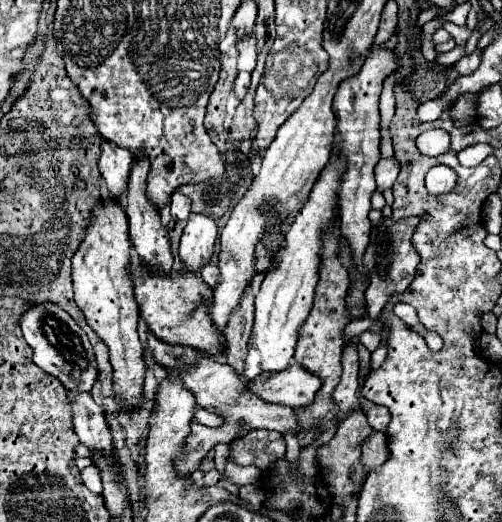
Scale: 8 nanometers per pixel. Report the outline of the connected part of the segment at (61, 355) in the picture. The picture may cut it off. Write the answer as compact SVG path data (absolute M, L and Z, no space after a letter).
M52 303L34 305L22 317L20 325L24 331L26 343L32 347L32 361L48 375L60 379L66 391L70 393L88 393L92 391L98 379L98 367L94 359L92 345L86 333L76 325L76 321L60 307Z

